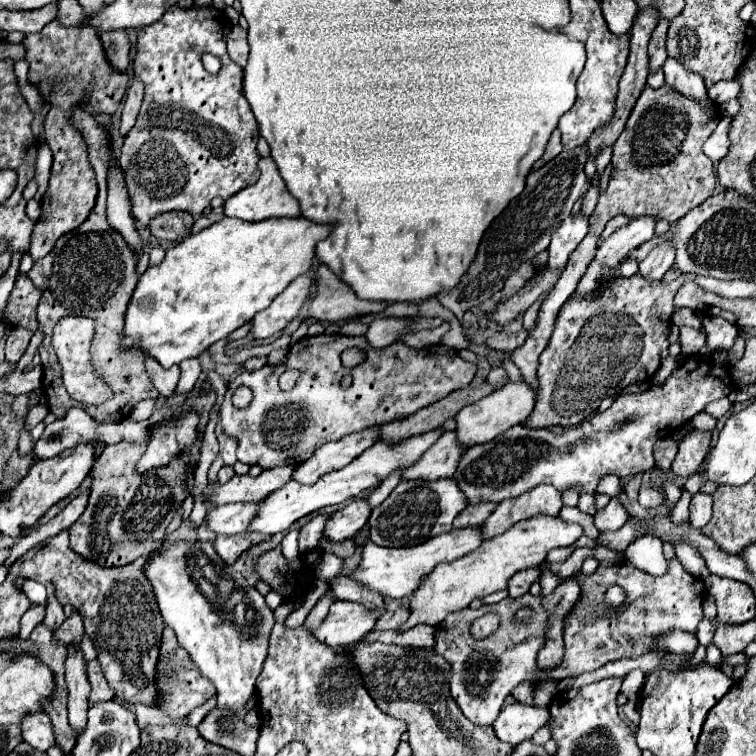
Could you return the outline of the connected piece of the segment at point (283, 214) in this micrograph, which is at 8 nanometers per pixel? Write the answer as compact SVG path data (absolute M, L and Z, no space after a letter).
M260 158L258 162L260 168L260 178L254 186L248 186L240 192L236 192L232 198L228 198L224 202L224 216L232 216L232 218L240 218L246 222L260 222L260 220L268 220L268 218L298 218L300 216L300 206L294 200L294 196L286 190L286 184L274 164L272 158Z

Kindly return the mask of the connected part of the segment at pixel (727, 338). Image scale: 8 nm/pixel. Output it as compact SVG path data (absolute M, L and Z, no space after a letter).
M706 316L702 328L706 334L706 346L700 350L700 356L710 356L718 350L728 352L738 336L738 328L734 324L728 324L720 316Z

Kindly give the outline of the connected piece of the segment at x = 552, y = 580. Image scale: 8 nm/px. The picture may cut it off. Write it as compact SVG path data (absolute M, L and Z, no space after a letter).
M542 564L540 566L542 568L542 578L540 578L540 586L542 586L542 592L540 592L540 596L546 596L546 594L550 594L556 586L558 586L558 582L560 582L560 578L556 578L550 570L548 570L548 566L546 564Z

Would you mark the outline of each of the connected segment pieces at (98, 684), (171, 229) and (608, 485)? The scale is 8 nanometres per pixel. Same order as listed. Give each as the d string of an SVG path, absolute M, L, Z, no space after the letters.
M98 660L86 662L86 674L88 674L90 686L92 686L92 692L88 696L88 704L108 702L108 700L114 698L114 692L112 692L112 688L108 688L108 682L104 680L104 674L102 674L102 668L100 668Z
M164 212L156 216L150 224L150 232L158 240L178 242L190 234L194 218L188 212Z
M604 476L596 488L596 492L602 492L602 494L608 494L610 498L618 496L620 494L620 488L622 488L622 480L618 476Z

